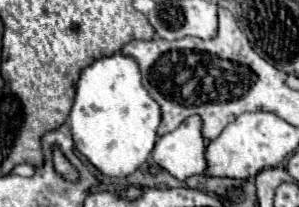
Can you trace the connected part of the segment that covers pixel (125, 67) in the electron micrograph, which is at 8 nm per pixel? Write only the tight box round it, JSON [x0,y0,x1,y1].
[68,51,160,177]

